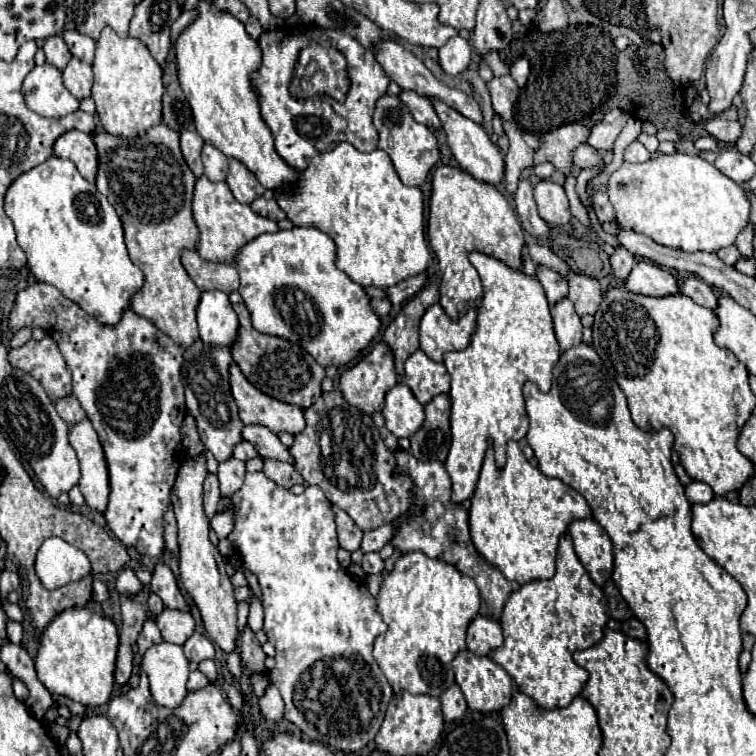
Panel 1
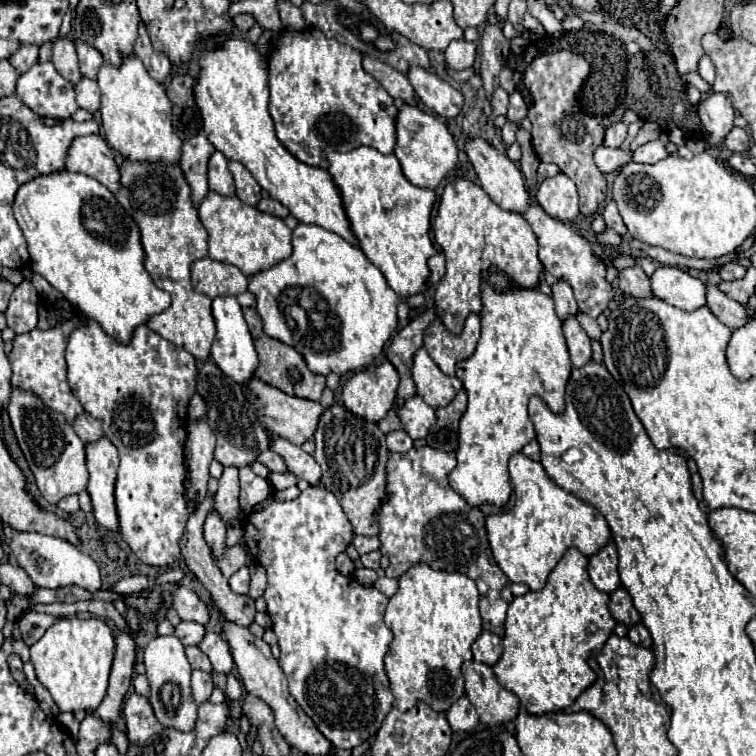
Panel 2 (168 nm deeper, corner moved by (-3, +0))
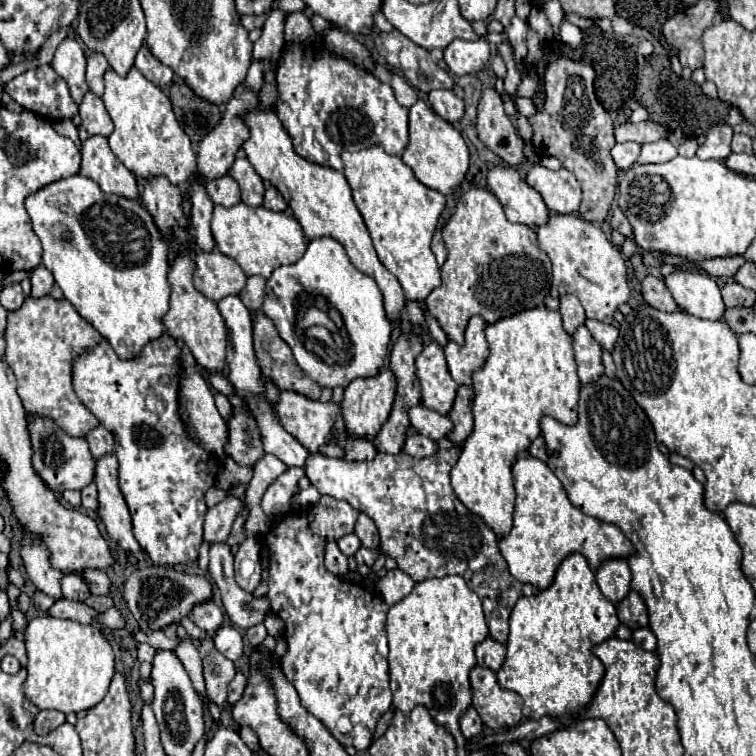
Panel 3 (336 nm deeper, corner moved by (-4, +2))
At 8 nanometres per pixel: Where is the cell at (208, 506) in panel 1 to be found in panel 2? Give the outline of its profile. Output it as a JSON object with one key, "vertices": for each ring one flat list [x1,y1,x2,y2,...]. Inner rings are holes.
{"vertices":[[211,509,205,519,205,539,207,539,207,545,211,547,213,555,217,555,217,557,225,553,225,533,227,533,225,521,221,519,217,509]]}

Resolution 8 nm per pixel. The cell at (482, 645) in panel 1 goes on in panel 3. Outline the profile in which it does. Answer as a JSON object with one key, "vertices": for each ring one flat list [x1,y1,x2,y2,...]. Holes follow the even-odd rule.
{"vertices":[[486,637,478,647,476,647,476,659,478,665,488,667,492,671,498,671,506,659,506,647,492,637]]}

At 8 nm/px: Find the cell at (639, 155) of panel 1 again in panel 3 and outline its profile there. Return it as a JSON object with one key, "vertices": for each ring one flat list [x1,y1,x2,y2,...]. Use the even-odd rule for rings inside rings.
{"vertices":[[660,139,660,141,654,141,654,143,646,143,642,147,638,161,640,163,666,163,666,161,674,159,676,155,678,155,676,147,668,139]]}

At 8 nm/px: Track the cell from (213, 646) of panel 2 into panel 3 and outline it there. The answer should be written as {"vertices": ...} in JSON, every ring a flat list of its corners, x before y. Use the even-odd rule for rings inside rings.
{"vertices":[[226,625,226,627,220,627,216,633,214,633,214,645,216,649,228,657,230,661,236,661,244,649,242,649,242,635,236,627,232,625]]}

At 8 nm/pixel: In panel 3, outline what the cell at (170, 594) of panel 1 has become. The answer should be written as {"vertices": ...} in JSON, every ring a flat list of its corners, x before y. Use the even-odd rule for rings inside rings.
{"vertices":[[214,601,196,605,188,617,190,617,190,621,194,621,200,629,208,631,210,635,214,635,220,629,220,625,224,623,224,613]]}

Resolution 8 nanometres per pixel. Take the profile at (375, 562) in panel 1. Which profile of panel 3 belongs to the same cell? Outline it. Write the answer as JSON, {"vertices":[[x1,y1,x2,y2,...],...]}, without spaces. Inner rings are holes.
{"vertices":[[360,547,356,551,356,555,354,555,354,559,356,559,358,565,370,565,370,567,374,565,376,557,378,557,378,551,372,551,372,549,366,549,366,547]]}

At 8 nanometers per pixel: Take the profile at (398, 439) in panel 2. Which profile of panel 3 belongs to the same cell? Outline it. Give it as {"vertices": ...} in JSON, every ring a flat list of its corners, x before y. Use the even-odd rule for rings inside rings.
{"vertices":[[418,433,410,435,410,437,406,439,406,445,404,445,404,451,406,451,408,455,416,457,416,459,432,457,432,455,438,453,438,449,440,449,440,447,436,445,436,441,428,439,428,437,424,437,424,435,418,435]]}

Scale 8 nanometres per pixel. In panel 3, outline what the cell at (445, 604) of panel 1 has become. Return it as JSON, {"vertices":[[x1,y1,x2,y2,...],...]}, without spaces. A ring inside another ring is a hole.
{"vertices":[[448,575,442,579,428,579,414,585,412,593,390,607,388,621,388,643,390,643,390,689,392,689,392,705,408,715,416,705,424,705,430,713,430,717,448,729,456,743,460,745,460,751,464,749,464,737,460,733,460,717,466,713,466,709,472,705,472,691,468,673,476,665,474,647,482,643,488,637,488,625,482,611,482,601,478,595,466,585,466,581,460,575]]}

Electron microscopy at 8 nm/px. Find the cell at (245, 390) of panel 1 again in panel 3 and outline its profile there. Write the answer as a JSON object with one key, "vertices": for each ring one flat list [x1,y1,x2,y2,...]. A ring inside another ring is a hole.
{"vertices":[[292,391,280,393,280,403,278,403,280,423,310,453,318,453,318,449,330,441,338,413,340,405,336,403,312,401]]}

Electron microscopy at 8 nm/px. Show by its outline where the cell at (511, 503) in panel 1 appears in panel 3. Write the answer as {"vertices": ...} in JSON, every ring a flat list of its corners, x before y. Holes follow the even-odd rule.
{"vertices":[[520,457,514,463,512,473,516,489,514,527,510,535,500,539,500,551,504,553,510,573,518,581,530,583,538,589,548,589,558,565,570,553,582,553,594,571,606,559,628,559,636,553,630,539,626,539,616,525,588,517,574,507,560,479,544,461,536,457]]}

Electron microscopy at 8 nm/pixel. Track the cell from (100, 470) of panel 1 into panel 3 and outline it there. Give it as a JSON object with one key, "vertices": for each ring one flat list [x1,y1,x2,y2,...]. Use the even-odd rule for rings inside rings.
{"vertices":[[106,455,96,461,96,477,98,485,98,515,106,525,108,535,126,551,134,555,142,551,140,543,132,533,132,517,124,495,118,487,118,459,114,455]]}

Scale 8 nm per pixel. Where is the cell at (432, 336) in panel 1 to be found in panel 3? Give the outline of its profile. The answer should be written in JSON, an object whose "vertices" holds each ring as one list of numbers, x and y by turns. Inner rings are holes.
{"vertices":[[474,315,466,327,466,345,448,341,448,345,444,347,448,369,458,385,470,387,472,373,482,369,490,355,488,341,484,337,484,327,486,327,486,321,478,315]]}

